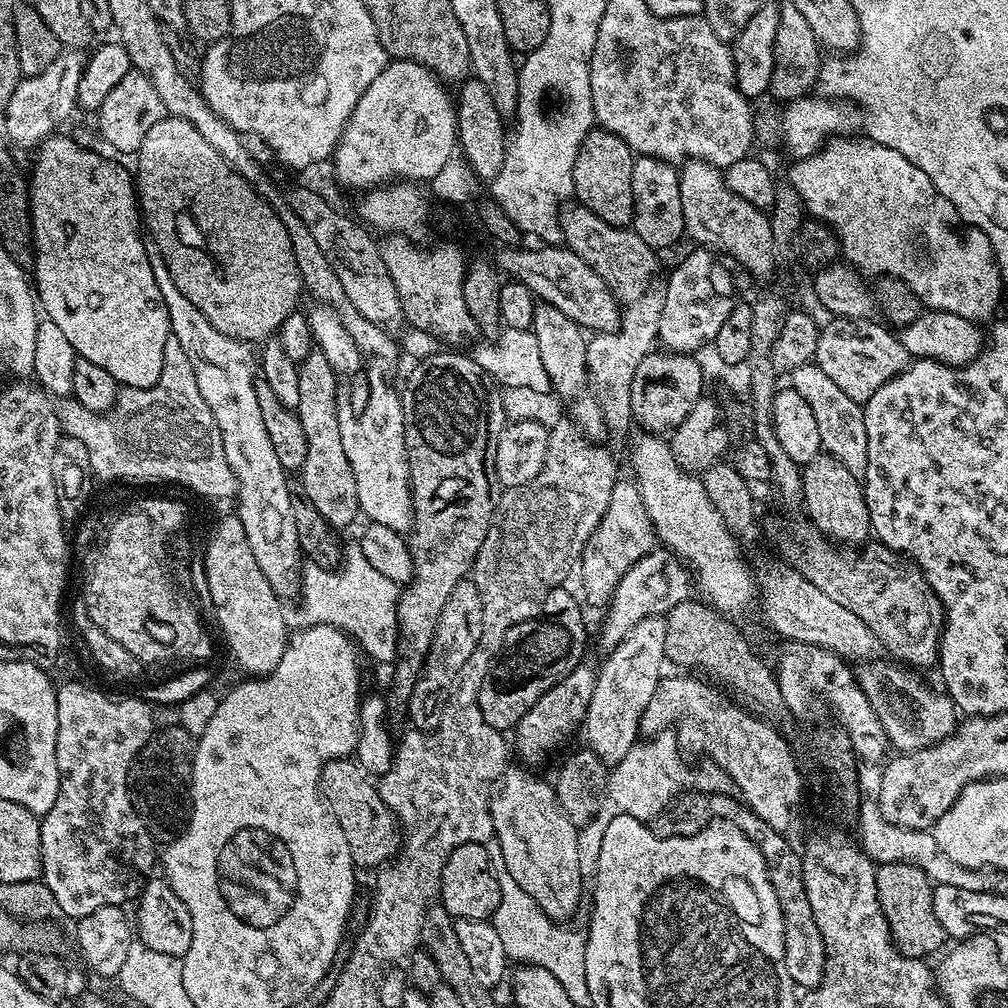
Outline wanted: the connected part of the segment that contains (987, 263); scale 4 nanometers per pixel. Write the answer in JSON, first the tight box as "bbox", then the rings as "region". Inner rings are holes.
{"bbox":[790,134,1006,322],"region":[[[837,134],[813,156],[797,159],[800,161],[792,168],[790,186],[802,198],[805,213],[835,232],[843,259],[861,276],[896,276],[918,294],[925,309],[958,314],[973,322],[991,321],[1001,311],[1000,295],[1006,288],[1006,281],[1000,276],[990,238],[986,238],[980,228],[967,224],[956,207],[936,189],[925,172],[910,162],[910,158],[902,158],[898,150],[890,150],[890,146],[877,144],[871,138],[852,139],[856,138]]]}

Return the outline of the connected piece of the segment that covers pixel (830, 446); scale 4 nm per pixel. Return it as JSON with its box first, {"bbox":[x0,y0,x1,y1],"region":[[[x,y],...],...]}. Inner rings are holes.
{"bbox":[790,362,868,478],"region":[[[815,362],[792,369],[790,379],[792,379],[790,387],[798,390],[798,394],[802,394],[806,402],[810,402],[810,410],[818,422],[821,449],[838,462],[842,462],[842,466],[846,466],[850,474],[863,478],[866,474],[868,451],[866,450],[866,422],[861,404],[850,398]]]}

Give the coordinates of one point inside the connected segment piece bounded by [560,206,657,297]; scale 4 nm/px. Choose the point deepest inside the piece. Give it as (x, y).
(621, 258)

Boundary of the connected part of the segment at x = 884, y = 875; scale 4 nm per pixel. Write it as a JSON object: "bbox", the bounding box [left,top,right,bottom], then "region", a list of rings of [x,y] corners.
{"bbox":[876,862,946,960],"region":[[[890,862],[882,864],[876,870],[876,889],[882,914],[888,923],[892,941],[902,954],[915,960],[928,958],[946,943],[944,927],[938,922],[938,914],[934,914],[932,889],[934,885],[917,864],[906,862]]]}

